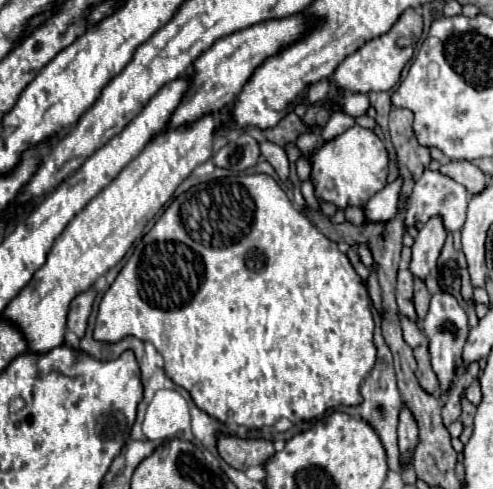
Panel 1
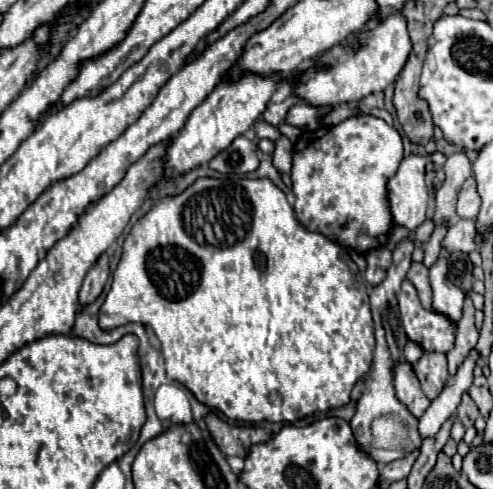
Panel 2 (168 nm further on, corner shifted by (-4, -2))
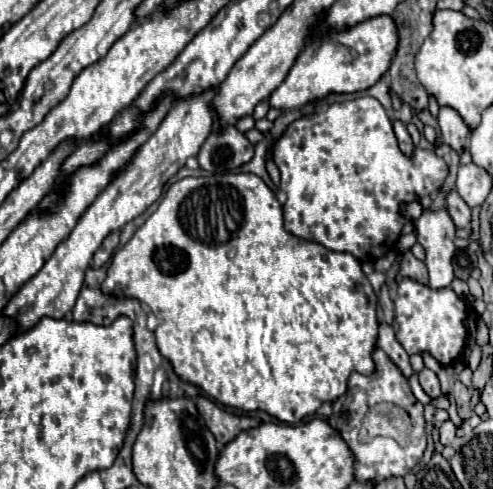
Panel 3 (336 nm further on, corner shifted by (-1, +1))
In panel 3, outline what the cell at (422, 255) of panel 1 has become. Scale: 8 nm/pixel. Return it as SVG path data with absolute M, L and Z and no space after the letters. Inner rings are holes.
M442 106L440 114L438 114L438 124L440 124L442 140L460 152L464 148L468 132L470 132L466 122L460 118L460 114L456 114L456 110L452 110L450 106Z

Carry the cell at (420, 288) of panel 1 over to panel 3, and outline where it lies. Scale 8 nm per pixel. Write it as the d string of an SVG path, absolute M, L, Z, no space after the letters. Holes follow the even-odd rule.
M408 250L404 252L402 256L402 262L400 262L400 274L402 276L408 276L412 280L418 280L422 284L428 282L428 270L426 270L426 264L420 262L418 258L414 258L414 254Z

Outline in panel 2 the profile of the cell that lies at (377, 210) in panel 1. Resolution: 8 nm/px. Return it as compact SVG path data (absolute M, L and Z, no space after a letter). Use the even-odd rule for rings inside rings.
M437 151L431 156L409 155L401 161L397 173L387 183L387 201L389 201L389 211L391 211L391 217L393 217L393 225L401 225L401 227L407 227L407 229L415 231L425 221L427 201L429 201L427 185L425 185L425 165L429 161L437 163L437 159L437 162L442 162L443 167L447 158Z

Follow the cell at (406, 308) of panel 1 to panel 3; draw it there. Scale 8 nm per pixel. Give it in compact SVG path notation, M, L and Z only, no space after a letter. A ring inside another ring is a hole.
M400 278L394 294L394 308L396 308L396 324L398 324L396 336L408 354L428 352L444 368L454 364L454 360L460 356L462 348L468 342L466 318L470 306L466 298L460 298L452 288L432 290L430 286L420 284L412 278Z

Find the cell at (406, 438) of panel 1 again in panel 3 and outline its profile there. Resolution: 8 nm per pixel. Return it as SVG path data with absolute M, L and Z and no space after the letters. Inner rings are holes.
M380 322L380 338L378 338L378 346L392 358L394 364L398 364L398 368L404 372L404 376L408 378L414 370L408 362L408 354L406 350L400 346L400 342L396 340L394 328L388 322Z

